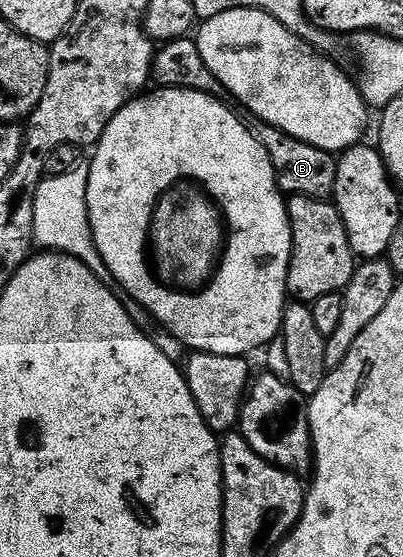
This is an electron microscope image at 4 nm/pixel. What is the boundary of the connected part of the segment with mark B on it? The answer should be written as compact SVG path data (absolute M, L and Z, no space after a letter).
M194 38L169 39L156 46L151 57L151 79L157 81L159 87L187 87L190 91L206 91L208 95L222 99L239 116L245 129L249 129L249 133L253 133L255 140L265 149L275 170L275 183L280 191L287 195L308 195L314 199L327 199L332 194L334 178L337 177L336 156L330 151L290 136L239 103L237 97L227 91L225 85L209 71L209 66L202 60Z

